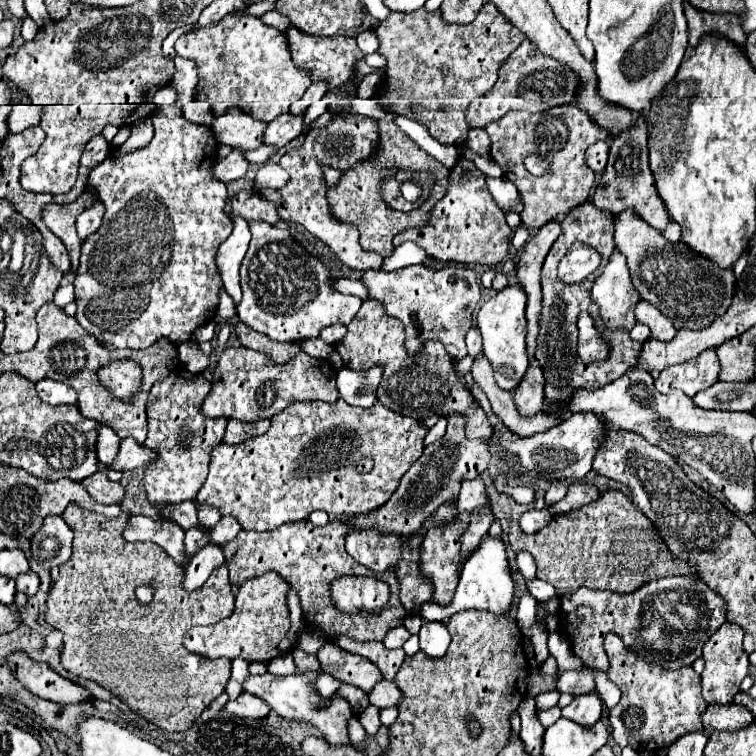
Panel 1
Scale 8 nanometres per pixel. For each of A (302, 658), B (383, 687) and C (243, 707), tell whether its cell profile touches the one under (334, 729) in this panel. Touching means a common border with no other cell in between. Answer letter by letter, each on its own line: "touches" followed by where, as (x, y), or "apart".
A: touches (308, 670)
B: apart
C: touches (260, 698)

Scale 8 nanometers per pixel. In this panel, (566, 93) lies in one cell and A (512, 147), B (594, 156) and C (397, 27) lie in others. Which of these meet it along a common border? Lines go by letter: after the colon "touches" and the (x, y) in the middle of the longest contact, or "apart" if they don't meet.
A: touches (527, 111)
B: apart
C: touches (492, 87)

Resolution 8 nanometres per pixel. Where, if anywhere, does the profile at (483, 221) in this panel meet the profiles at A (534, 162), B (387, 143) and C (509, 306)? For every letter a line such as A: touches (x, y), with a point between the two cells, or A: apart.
A: apart
B: touches (429, 212)
C: apart

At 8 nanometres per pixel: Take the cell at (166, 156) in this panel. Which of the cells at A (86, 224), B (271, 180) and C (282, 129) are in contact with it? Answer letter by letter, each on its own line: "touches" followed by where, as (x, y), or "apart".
A: touches (91, 234)
B: apart
C: apart

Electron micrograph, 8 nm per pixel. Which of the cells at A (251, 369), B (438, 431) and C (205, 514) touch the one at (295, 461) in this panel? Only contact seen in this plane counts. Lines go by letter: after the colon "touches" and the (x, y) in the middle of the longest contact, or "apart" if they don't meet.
A: touches (304, 401)
B: touches (425, 437)
C: touches (210, 505)

